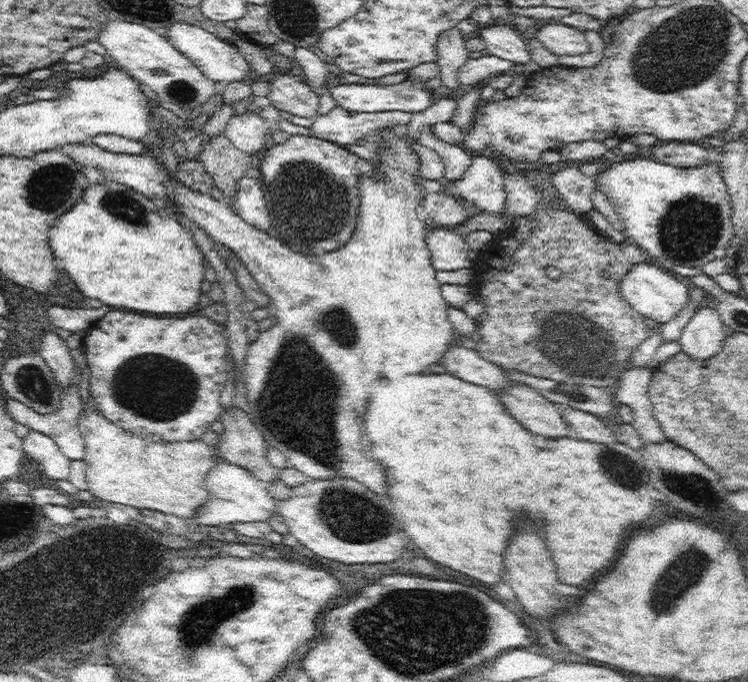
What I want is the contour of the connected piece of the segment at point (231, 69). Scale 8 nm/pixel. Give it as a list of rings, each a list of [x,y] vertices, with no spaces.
[[[186,23],[172,24],[166,29],[166,38],[174,43],[174,47],[180,53],[186,55],[206,77],[218,82],[218,84],[225,85],[228,82],[240,82],[240,80],[248,80],[248,78],[254,76],[252,65],[242,57],[231,42],[218,39],[205,29],[196,28],[195,25]]]

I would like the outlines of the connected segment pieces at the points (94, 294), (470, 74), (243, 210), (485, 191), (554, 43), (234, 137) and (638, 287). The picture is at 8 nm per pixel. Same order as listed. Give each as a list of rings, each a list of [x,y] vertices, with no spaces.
[[[112,179],[88,187],[74,210],[58,218],[50,230],[50,246],[64,262],[66,272],[88,298],[98,298],[103,304],[135,312],[150,312],[157,316],[191,314],[206,300],[202,296],[202,281],[206,261],[194,242],[193,234],[169,212],[157,208],[146,195]]]
[[[494,55],[469,58],[458,72],[458,76],[460,76],[461,84],[478,86],[478,84],[486,83],[494,76],[503,75],[512,66],[513,62]]]
[[[240,178],[233,209],[247,224],[266,230],[270,228],[270,216],[262,186],[256,178]]]
[[[478,155],[472,158],[464,176],[446,187],[450,195],[475,210],[502,215],[507,204],[504,176],[495,155]]]
[[[546,22],[535,30],[535,36],[550,52],[558,56],[578,56],[590,50],[584,31],[560,22]]]
[[[252,110],[233,115],[224,132],[238,150],[251,155],[256,160],[270,143],[266,120]]]
[[[642,261],[639,264],[632,264],[632,268],[624,274],[620,282],[620,295],[643,317],[650,318],[661,326],[670,322],[686,306],[690,298],[690,287],[686,279],[675,278],[663,266]]]

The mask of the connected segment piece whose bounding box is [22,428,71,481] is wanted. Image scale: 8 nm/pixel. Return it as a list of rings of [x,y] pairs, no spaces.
[[[30,428],[28,436],[22,439],[22,445],[26,456],[48,480],[59,481],[68,477],[71,460],[60,452],[53,438]]]

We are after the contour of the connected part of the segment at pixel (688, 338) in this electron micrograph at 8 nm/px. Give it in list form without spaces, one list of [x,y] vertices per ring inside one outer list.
[[[710,307],[697,308],[688,325],[682,330],[679,345],[694,360],[708,360],[716,356],[726,340],[718,311]]]

